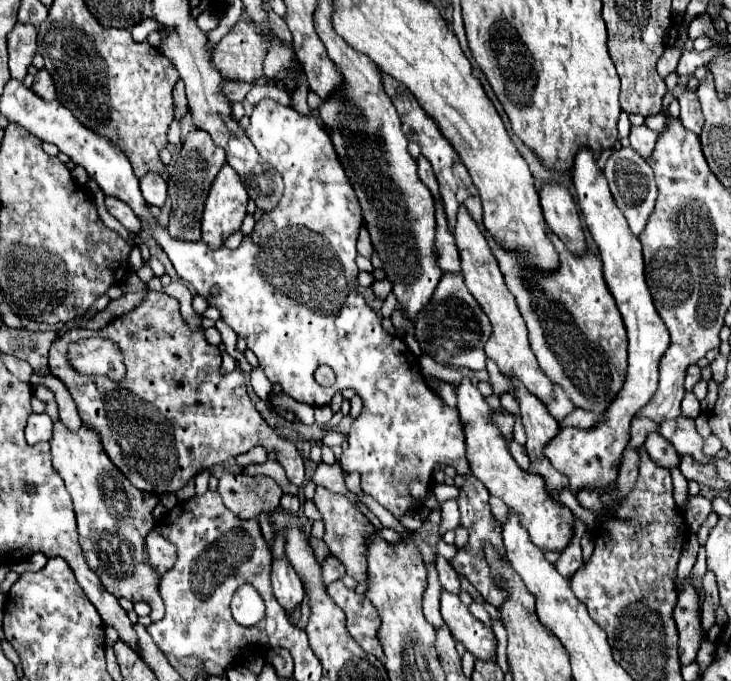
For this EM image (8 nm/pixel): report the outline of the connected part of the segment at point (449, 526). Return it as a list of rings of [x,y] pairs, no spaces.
[[[456,499],[447,500],[441,507],[442,523],[440,524],[439,532],[440,539],[448,530],[453,530],[460,524],[460,513]]]

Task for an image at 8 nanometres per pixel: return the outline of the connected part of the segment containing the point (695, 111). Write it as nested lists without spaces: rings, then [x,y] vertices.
[[[684,91],[680,97],[678,97],[678,103],[680,103],[680,121],[682,125],[692,131],[692,133],[700,133],[704,121],[702,121],[702,111],[700,111],[700,102],[696,93],[690,93],[690,91]]]

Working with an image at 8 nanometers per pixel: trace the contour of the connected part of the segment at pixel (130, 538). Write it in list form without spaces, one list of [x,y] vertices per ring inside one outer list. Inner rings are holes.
[[[60,421],[54,423],[54,437],[50,439],[52,445],[52,461],[54,461],[54,469],[58,471],[58,475],[62,475],[66,489],[70,491],[72,499],[74,499],[74,511],[76,511],[76,521],[78,521],[78,533],[80,533],[80,545],[84,551],[84,557],[90,565],[90,569],[94,569],[98,573],[98,577],[102,579],[102,585],[112,591],[116,597],[126,597],[126,599],[138,599],[144,601],[152,607],[150,619],[156,623],[164,617],[164,603],[160,597],[160,577],[158,571],[148,565],[148,553],[146,553],[146,535],[152,527],[152,509],[158,505],[158,495],[154,493],[146,493],[136,489],[126,477],[122,477],[122,473],[118,473],[118,467],[106,457],[106,453],[102,453],[102,445],[98,441],[98,437],[94,437],[94,433],[90,433],[90,429],[86,429],[84,425],[80,427],[80,431],[68,431]]]

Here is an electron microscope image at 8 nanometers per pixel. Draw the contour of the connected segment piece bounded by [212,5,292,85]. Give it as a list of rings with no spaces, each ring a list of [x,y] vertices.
[[[266,5],[264,11],[266,11],[266,15],[268,15],[268,19],[270,19],[266,31],[262,31],[258,25],[254,25],[254,21],[240,17],[240,19],[232,25],[232,29],[220,39],[220,43],[214,45],[214,49],[212,49],[212,65],[220,71],[220,75],[222,75],[224,79],[244,81],[244,83],[250,83],[250,85],[256,83],[256,79],[264,77],[264,59],[266,59],[266,53],[268,53],[268,49],[270,49],[270,45],[272,45],[272,37],[274,37],[274,41],[282,41],[282,43],[286,43],[286,45],[292,43],[292,35],[290,35],[288,25],[282,25],[284,19],[278,17],[278,15],[270,9],[270,5]]]

